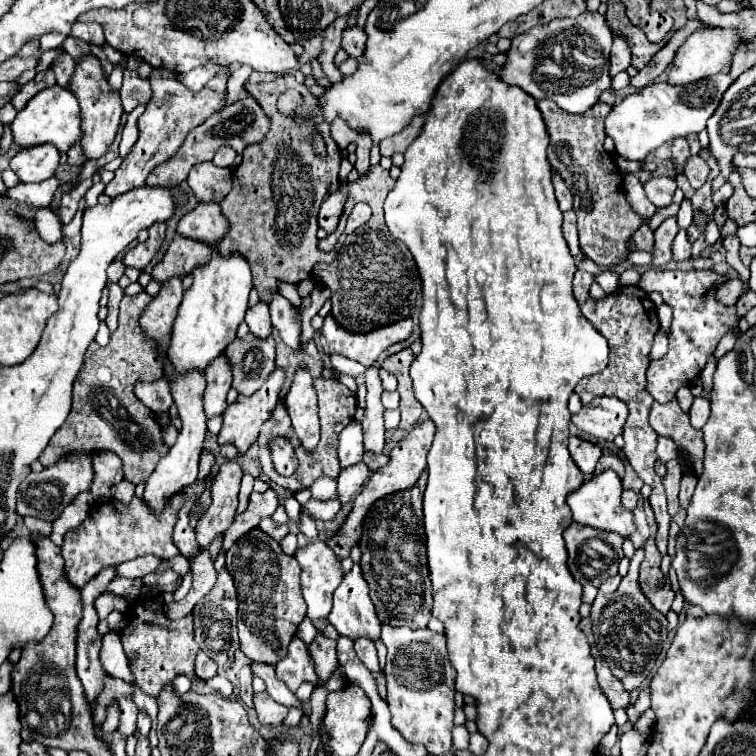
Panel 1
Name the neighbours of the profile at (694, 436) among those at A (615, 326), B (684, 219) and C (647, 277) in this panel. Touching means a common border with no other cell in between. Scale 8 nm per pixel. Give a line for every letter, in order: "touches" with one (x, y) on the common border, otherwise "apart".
A: touches (650, 422)
B: apart
C: touches (665, 403)

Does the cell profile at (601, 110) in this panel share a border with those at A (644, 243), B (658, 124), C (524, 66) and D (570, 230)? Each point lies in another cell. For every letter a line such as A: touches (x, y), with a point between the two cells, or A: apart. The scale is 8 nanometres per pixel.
A: touches (634, 232)
B: touches (604, 120)
C: touches (564, 108)
D: touches (577, 229)

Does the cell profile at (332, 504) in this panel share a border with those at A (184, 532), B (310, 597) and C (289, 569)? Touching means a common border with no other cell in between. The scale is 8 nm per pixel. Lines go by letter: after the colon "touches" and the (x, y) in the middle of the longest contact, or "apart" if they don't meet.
A: apart
B: touches (308, 514)
C: apart

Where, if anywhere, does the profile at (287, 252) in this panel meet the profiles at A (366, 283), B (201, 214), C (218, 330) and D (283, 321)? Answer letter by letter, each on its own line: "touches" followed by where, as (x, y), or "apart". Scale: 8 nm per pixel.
A: touches (317, 263)
B: touches (229, 225)
C: touches (244, 259)
D: touches (272, 296)

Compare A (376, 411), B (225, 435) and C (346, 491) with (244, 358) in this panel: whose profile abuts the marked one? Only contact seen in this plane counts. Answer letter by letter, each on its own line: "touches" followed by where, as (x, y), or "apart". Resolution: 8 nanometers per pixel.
A: apart
B: touches (260, 386)
C: apart

